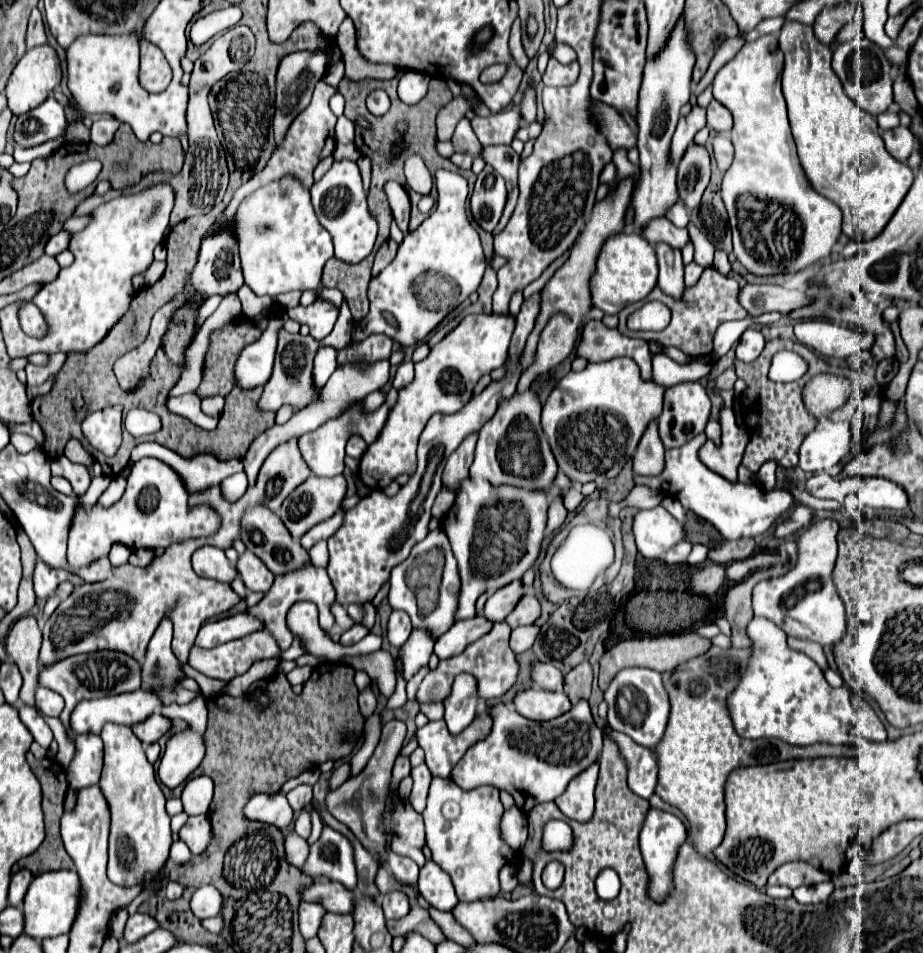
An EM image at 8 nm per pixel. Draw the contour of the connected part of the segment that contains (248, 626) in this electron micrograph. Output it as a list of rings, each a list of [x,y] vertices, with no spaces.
[[[240,612],[216,622],[206,622],[196,636],[196,646],[214,648],[218,644],[242,638],[256,630],[264,630],[264,622],[260,618],[250,616],[248,612]]]

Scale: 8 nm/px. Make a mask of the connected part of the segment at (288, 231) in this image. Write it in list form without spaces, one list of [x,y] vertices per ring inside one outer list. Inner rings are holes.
[[[284,176],[282,180],[274,180],[256,192],[252,192],[244,202],[238,206],[232,222],[232,232],[238,242],[240,250],[240,264],[244,272],[244,284],[250,286],[250,290],[258,296],[278,296],[282,292],[292,290],[314,290],[320,286],[320,276],[326,260],[334,256],[332,248],[332,236],[328,230],[324,230],[312,210],[310,204],[310,190],[302,186],[292,176]]]

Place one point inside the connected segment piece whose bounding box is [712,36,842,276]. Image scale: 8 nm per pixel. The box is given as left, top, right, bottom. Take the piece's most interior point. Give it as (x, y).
(765, 190)

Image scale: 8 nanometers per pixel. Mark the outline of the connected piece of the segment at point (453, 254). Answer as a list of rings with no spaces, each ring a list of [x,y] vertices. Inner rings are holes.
[[[436,170],[434,174],[438,198],[436,198],[436,210],[410,234],[406,234],[404,244],[398,248],[398,256],[390,266],[386,266],[376,278],[370,280],[368,298],[370,298],[370,314],[360,326],[354,324],[352,338],[364,340],[370,334],[386,334],[394,340],[398,340],[404,348],[416,346],[418,342],[426,340],[426,336],[432,332],[438,322],[450,314],[462,300],[466,300],[478,286],[486,268],[486,258],[482,252],[480,236],[470,226],[466,218],[466,196],[468,196],[468,184],[466,178],[450,172],[450,170]],[[428,272],[440,272],[450,276],[458,284],[458,294],[452,298],[452,302],[444,302],[444,308],[428,308],[418,300],[418,284],[420,278]],[[384,312],[390,312],[398,326],[392,326],[386,322]]]

